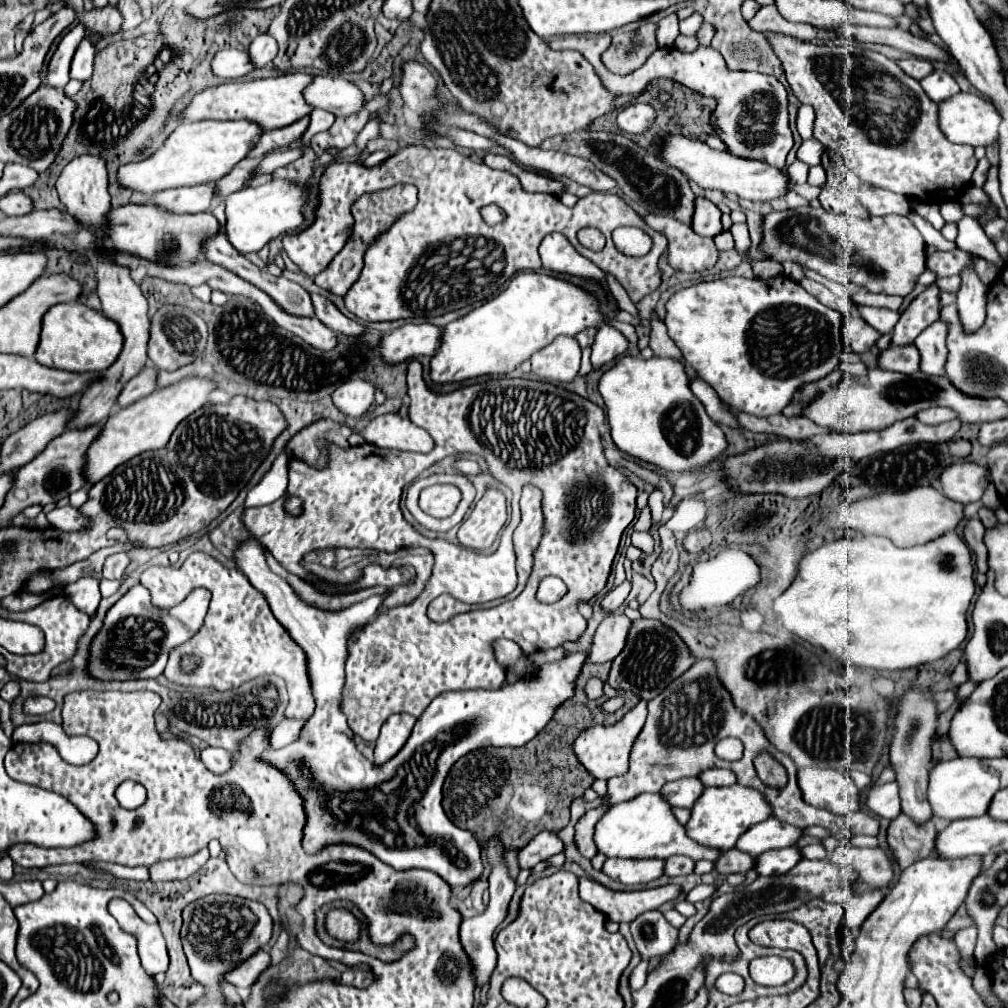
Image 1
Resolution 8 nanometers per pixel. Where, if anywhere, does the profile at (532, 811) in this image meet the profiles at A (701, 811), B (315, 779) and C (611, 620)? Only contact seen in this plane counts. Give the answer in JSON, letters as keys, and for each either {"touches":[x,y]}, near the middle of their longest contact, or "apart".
{"A":"apart","B":{"touches":[498,747]},"C":{"touches":[598,662]}}

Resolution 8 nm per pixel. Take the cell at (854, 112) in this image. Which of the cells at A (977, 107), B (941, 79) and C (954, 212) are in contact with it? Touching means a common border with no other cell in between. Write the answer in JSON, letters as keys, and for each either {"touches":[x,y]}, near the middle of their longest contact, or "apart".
{"A":{"touches":[945,135]},"B":{"touches":[926,94]},"C":{"touches":[948,199]}}

